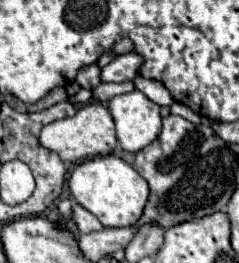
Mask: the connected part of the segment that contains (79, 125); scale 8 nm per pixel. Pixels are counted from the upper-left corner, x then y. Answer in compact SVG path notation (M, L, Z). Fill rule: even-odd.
M86 104L74 116L44 126L40 132L40 144L56 152L64 162L82 162L98 154L112 154L116 148L116 130L110 112L102 104Z

